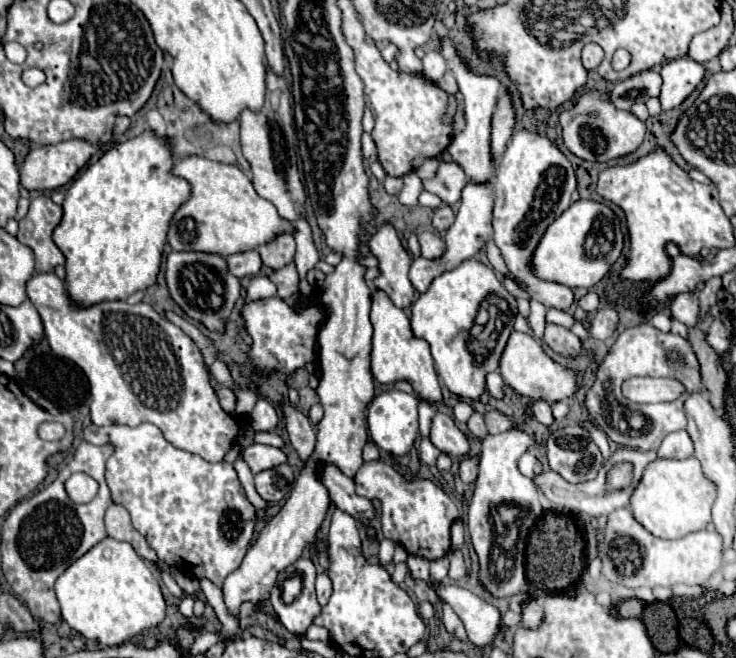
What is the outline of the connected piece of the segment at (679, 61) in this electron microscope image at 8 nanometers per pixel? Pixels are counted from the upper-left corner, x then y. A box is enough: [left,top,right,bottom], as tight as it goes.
[660,56,708,110]

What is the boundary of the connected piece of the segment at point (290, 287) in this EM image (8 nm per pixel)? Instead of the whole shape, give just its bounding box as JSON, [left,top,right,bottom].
[268,262,298,298]

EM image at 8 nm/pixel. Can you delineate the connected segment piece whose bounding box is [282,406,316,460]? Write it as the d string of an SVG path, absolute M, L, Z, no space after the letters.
M282 406L282 412L286 414L288 420L288 436L300 458L308 458L308 454L314 450L316 444L316 432L312 430L308 418L298 412L294 406Z

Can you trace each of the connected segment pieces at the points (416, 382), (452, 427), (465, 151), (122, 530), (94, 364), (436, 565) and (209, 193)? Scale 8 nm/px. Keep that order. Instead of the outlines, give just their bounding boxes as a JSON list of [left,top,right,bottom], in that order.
[[370,290,444,404],[430,412,470,456],[440,38,500,182],[106,504,160,562],[28,274,240,462],[430,556,449,581],[168,156,294,256]]

